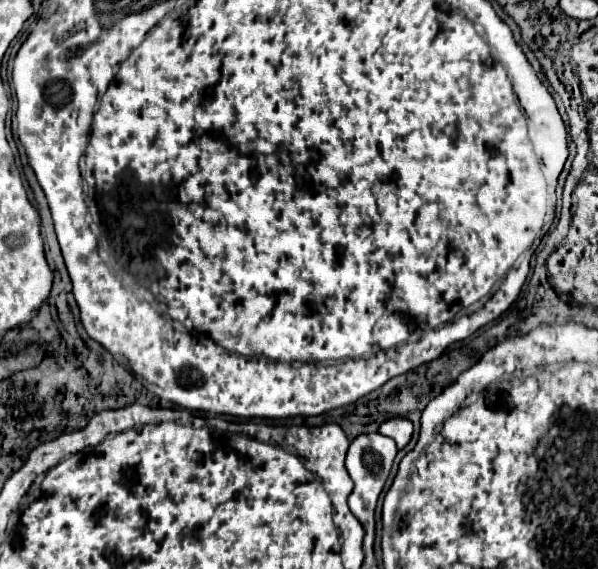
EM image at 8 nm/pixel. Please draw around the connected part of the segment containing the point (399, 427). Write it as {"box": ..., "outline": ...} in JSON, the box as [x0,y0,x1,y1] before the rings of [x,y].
{"box":[378,417,412,449],"outline":[[[392,417],[392,419],[388,419],[388,421],[384,421],[380,425],[378,433],[394,439],[398,449],[402,449],[410,441],[410,437],[412,437],[412,423],[406,417]]]}

